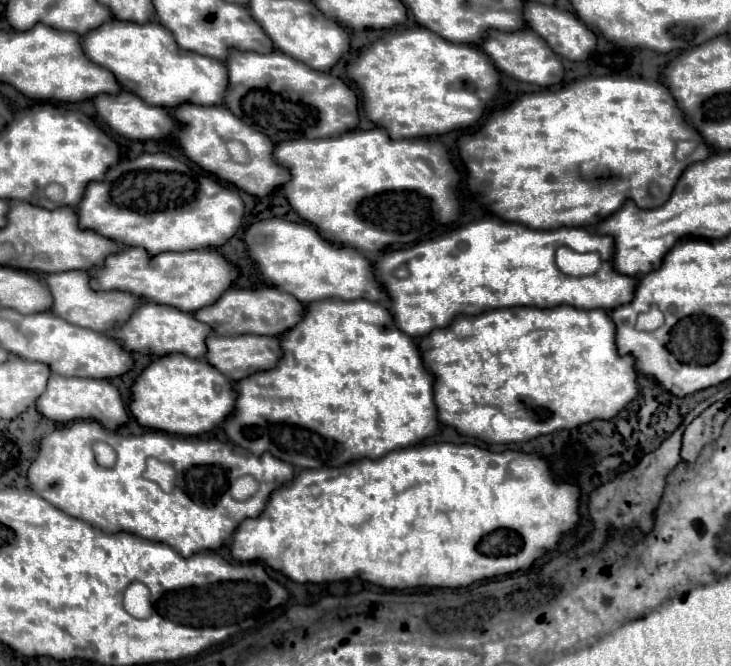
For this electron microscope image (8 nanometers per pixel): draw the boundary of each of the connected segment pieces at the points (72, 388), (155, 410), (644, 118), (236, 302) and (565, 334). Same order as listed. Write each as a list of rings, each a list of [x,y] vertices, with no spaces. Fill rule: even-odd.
[[[52,375],[48,381],[46,393],[36,401],[38,411],[56,421],[56,423],[68,423],[76,419],[96,419],[102,423],[108,431],[116,431],[124,423],[128,423],[128,411],[126,403],[118,391],[116,385],[110,381],[100,381],[100,379],[82,379],[82,377],[62,377],[62,375]]]
[[[172,353],[150,363],[132,385],[130,411],[136,421],[150,429],[172,435],[202,435],[218,427],[234,411],[238,393],[232,379],[222,375],[206,359],[190,359]]]
[[[584,77],[578,81],[572,81],[570,85],[564,85],[560,89],[546,89],[538,93],[526,93],[520,95],[510,107],[500,109],[492,113],[492,117],[484,123],[484,127],[476,135],[464,135],[460,139],[460,157],[468,169],[468,189],[472,193],[482,195],[482,203],[488,205],[498,217],[504,221],[518,221],[520,225],[530,225],[532,229],[558,229],[566,225],[596,225],[596,215],[598,219],[606,219],[612,213],[616,213],[624,201],[632,199],[640,209],[654,209],[660,207],[672,193],[678,177],[686,169],[686,165],[702,161],[710,157],[712,147],[706,145],[706,141],[700,137],[698,131],[686,121],[684,113],[680,111],[676,99],[668,91],[668,87],[662,81],[644,81],[644,79],[616,79],[616,77]],[[680,141],[696,141],[696,149],[684,159],[676,159],[676,147]]]
[[[258,287],[258,289],[228,289],[214,305],[202,307],[196,311],[196,319],[208,323],[218,335],[272,335],[278,337],[284,331],[290,331],[298,321],[302,321],[302,313],[306,305],[300,303],[294,295],[282,293],[274,287]]]
[[[558,305],[554,309],[538,309],[538,307],[512,307],[512,309],[494,309],[482,315],[460,315],[454,319],[454,323],[446,329],[436,329],[428,337],[420,339],[418,345],[422,349],[424,365],[428,367],[430,373],[434,373],[436,383],[434,383],[434,401],[438,407],[438,419],[444,425],[454,427],[456,431],[482,439],[486,443],[496,443],[496,445],[506,445],[506,443],[522,443],[530,441],[538,435],[548,435],[560,429],[572,429],[584,423],[590,423],[594,419],[612,419],[616,417],[632,399],[638,397],[638,383],[636,383],[636,367],[634,367],[634,357],[632,355],[618,355],[616,343],[614,343],[614,333],[616,327],[612,323],[610,311],[608,309],[576,309],[570,305]]]

